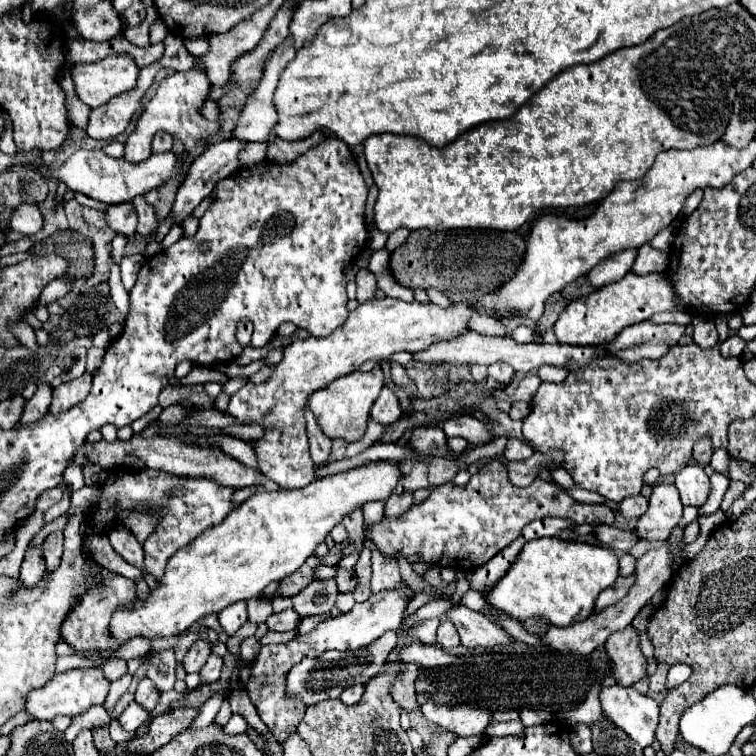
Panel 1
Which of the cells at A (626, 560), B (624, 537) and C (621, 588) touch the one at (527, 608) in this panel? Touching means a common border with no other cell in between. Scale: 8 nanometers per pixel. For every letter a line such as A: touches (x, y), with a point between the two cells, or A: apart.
A: touches (618, 565)
B: touches (610, 548)
C: touches (603, 590)

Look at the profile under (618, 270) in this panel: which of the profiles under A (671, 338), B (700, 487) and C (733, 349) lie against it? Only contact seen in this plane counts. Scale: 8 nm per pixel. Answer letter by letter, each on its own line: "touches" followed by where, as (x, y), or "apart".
A: apart
B: apart
C: apart

